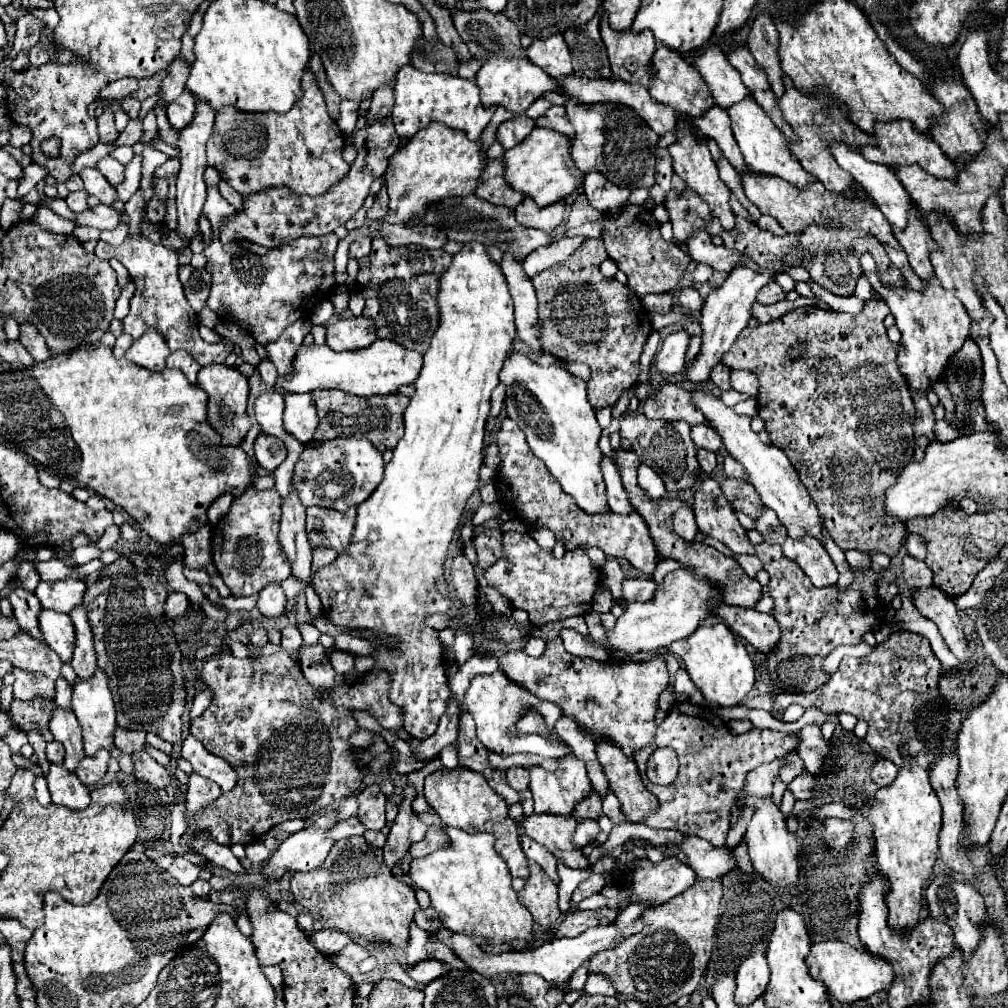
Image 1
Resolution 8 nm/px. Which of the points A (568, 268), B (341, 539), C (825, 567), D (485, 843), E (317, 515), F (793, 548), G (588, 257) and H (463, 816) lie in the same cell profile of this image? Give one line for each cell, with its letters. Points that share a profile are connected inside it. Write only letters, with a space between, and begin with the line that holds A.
A G
B E
C F
D
H

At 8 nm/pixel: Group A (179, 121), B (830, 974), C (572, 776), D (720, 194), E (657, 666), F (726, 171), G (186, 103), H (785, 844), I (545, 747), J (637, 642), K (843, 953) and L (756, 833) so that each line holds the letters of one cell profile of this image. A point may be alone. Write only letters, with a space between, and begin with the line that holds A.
A G
B K
C
D
E
F
H L
I
J

